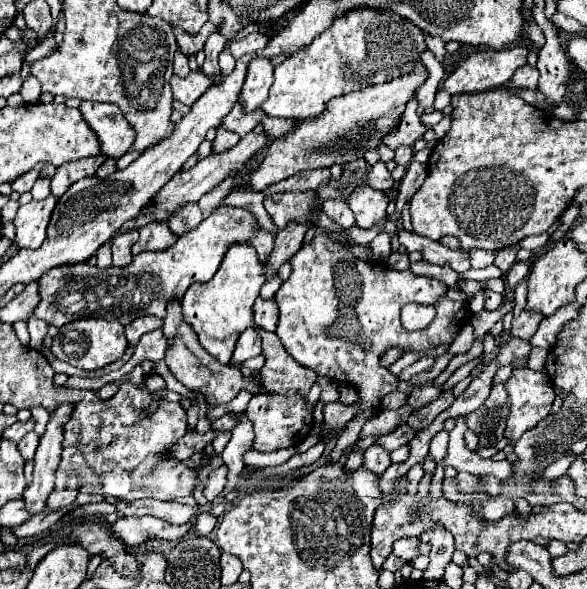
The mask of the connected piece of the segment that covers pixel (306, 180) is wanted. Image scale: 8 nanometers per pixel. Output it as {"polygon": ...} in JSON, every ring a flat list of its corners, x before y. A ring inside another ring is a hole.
{"polygon":[[320,168,320,170,304,170,304,172,298,172,296,176,280,182,280,184,274,184,270,186,268,190,264,190,262,194,268,196,272,192,286,192,286,190,316,190,322,182,326,182,330,178,330,168]]}

